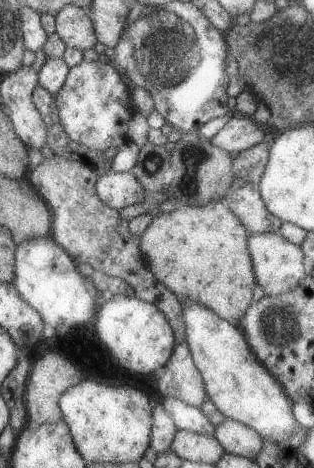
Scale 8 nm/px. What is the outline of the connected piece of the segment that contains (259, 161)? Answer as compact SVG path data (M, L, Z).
M266 141L259 142L242 152L233 160L234 182L227 190L223 203L238 217L244 228L252 233L278 233L283 220L272 214L260 194L260 179L264 174L269 159L271 145Z

